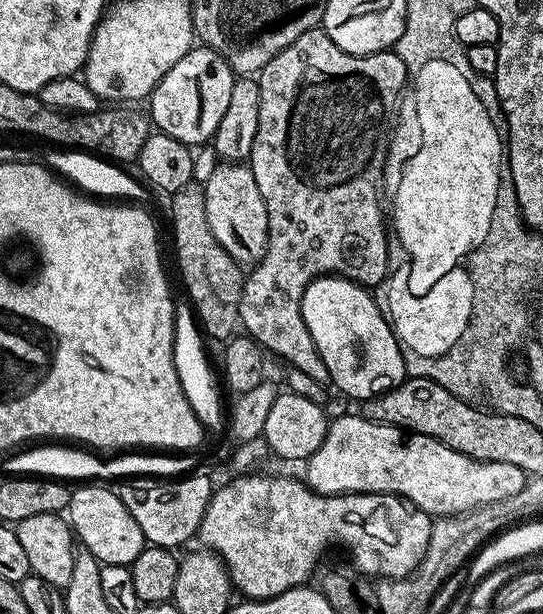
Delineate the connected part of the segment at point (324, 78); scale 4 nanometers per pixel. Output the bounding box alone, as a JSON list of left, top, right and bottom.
[237,27,407,385]

